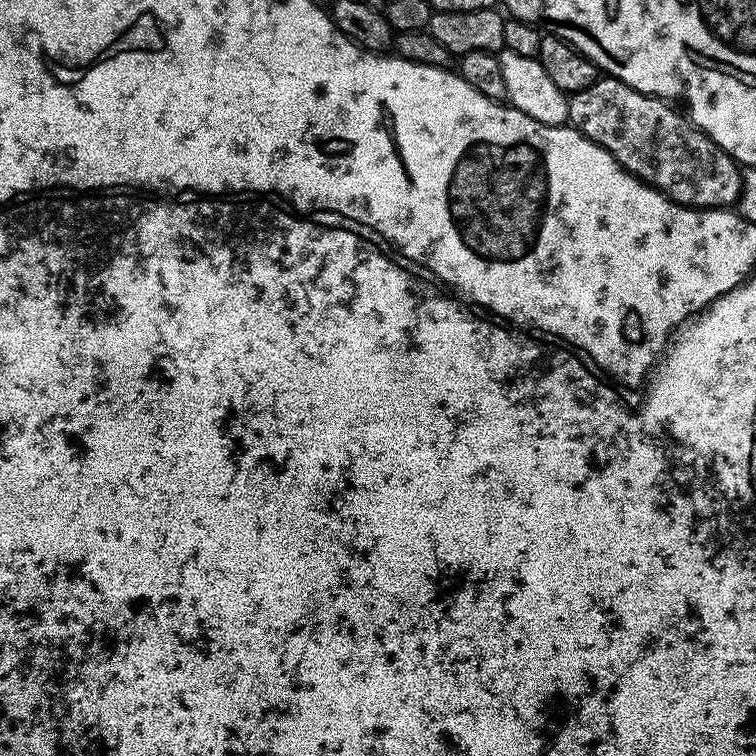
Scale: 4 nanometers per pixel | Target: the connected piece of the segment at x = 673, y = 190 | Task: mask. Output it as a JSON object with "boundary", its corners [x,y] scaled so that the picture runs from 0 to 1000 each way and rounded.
{"boundary":[[[800,99],[791,103],[786,114],[775,114],[775,119],[753,126],[751,164],[780,183],[780,188],[802,197],[833,231],[844,234],[853,243],[861,243],[892,267],[910,275],[967,276],[979,263],[980,218],[970,212],[964,201],[950,194],[929,171],[922,169],[903,147],[893,148],[889,143],[893,142],[874,128],[857,127],[828,114],[828,108]]]}

